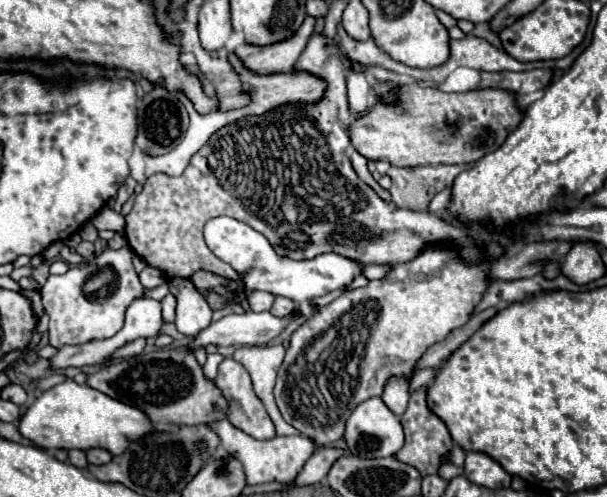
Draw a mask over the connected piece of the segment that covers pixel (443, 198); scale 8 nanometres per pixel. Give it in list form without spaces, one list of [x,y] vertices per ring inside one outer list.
[[[446,187],[444,191],[440,191],[440,193],[432,199],[432,203],[430,203],[428,211],[430,211],[430,213],[442,211],[442,209],[446,209],[450,203],[452,203],[452,187]]]

